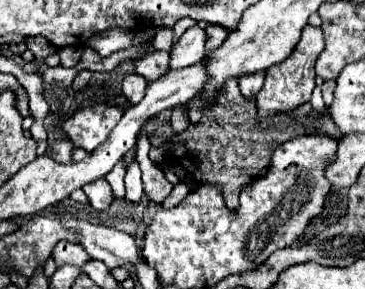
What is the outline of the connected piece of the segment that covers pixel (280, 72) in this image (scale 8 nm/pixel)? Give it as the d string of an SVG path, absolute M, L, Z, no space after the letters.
M305 26L303 36L301 36L299 44L295 46L293 54L287 60L283 60L281 64L267 68L265 84L257 96L257 112L261 112L261 120L281 114L281 112L291 112L297 106L309 102L311 92L315 88L315 60L323 52L323 48L325 48L325 42L323 42L321 28Z

